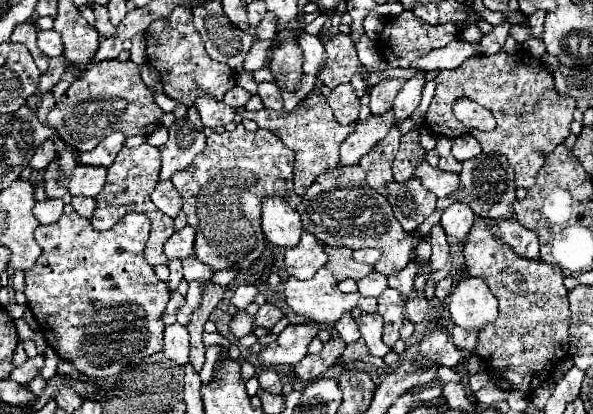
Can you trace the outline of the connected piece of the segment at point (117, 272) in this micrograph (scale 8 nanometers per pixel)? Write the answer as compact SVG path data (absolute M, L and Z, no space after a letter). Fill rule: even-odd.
M65 205L65 211L63 211L63 215L61 215L61 219L59 219L57 223L53 223L53 225L39 225L39 227L35 229L35 239L37 239L37 243L41 245L43 253L41 253L41 257L37 259L35 267L29 269L29 271L25 271L25 295L27 295L27 305L29 305L29 309L33 311L37 323L39 323L39 331L41 331L43 337L47 339L47 345L49 345L61 359L71 361L71 363L75 365L75 369L77 369L79 373L83 373L85 377L89 377L89 379L105 379L105 377L117 375L119 371L123 371L125 367L129 367L129 365L133 365L133 363L137 363L137 361L141 361L141 359L145 359L145 357L149 357L149 355L161 351L161 347L163 347L163 329L165 329L163 313L165 313L165 307L167 307L167 303L169 303L171 293L169 293L169 289L167 289L167 283L163 283L161 279L157 279L153 267L151 267L151 265L145 261L145 257L143 257L143 249L145 249L145 243L147 243L147 239L149 239L149 219L147 219L145 215L141 215L141 213L129 213L129 215L125 215L121 221L117 221L111 229L107 229L107 231L97 231L97 229L93 229L93 225L91 225L89 219L79 217L79 215L73 211L71 205Z

